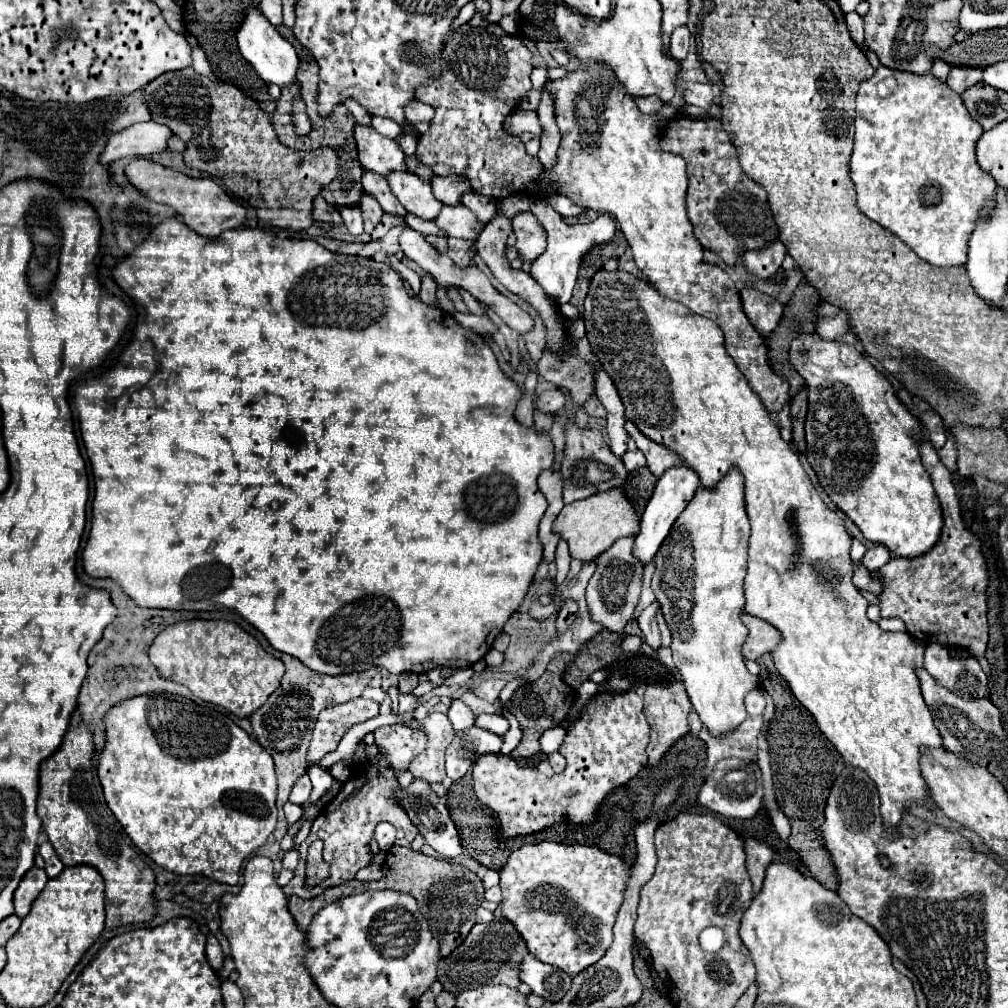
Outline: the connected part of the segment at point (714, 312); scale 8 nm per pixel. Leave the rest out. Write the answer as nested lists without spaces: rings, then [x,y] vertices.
[[[578,69],[564,79],[550,81],[548,89],[554,93],[556,123],[560,127],[562,141],[558,147],[558,161],[554,167],[542,171],[542,175],[538,177],[540,185],[552,187],[554,191],[562,193],[582,209],[612,215],[618,221],[626,241],[630,243],[634,261],[638,269],[646,275],[648,283],[662,297],[680,301],[690,311],[716,321],[724,331],[728,355],[738,363],[748,383],[756,387],[756,393],[764,399],[765,407],[772,413],[782,411],[782,407],[790,401],[788,383],[772,371],[768,363],[768,345],[764,343],[762,335],[754,329],[754,325],[748,321],[736,285],[718,265],[706,263],[702,259],[704,247],[694,237],[694,227],[686,213],[686,189],[688,189],[686,165],[682,157],[660,149],[660,133],[656,129],[656,117],[648,117],[642,111],[638,111],[634,99],[626,93],[620,81],[606,77],[598,79],[592,75],[592,71],[586,69]]]

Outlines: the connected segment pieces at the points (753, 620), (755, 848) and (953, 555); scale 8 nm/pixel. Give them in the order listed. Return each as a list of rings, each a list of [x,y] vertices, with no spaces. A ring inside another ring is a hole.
[[[744,613],[742,617],[744,625],[748,627],[748,641],[744,643],[744,657],[746,659],[758,659],[770,651],[774,651],[780,645],[780,631],[772,629],[768,621],[762,621],[754,615]]]
[[[746,839],[744,843],[746,843],[746,847],[744,847],[746,849],[746,869],[754,883],[754,893],[758,895],[762,889],[762,883],[764,883],[766,869],[774,861],[774,851],[768,845],[758,843],[754,839]]]
[[[926,437],[920,445],[920,453],[942,503],[944,529],[932,553],[916,559],[894,557],[878,571],[878,575],[872,575],[872,579],[882,585],[882,593],[878,595],[882,617],[900,617],[906,623],[906,631],[922,645],[938,643],[944,647],[962,647],[972,657],[982,657],[988,643],[988,571],[980,539],[964,527],[952,475]]]

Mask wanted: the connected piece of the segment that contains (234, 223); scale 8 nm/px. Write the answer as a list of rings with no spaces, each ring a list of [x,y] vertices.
[[[150,159],[132,161],[126,167],[126,175],[134,187],[146,193],[148,199],[170,205],[172,209],[176,209],[176,213],[182,217],[182,221],[188,227],[192,227],[198,235],[204,235],[208,239],[214,239],[228,229],[238,229],[246,221],[246,207],[240,205],[238,201],[232,201],[226,193],[216,193],[220,189],[214,189],[214,187],[220,187],[220,185],[216,185],[212,179],[192,179],[180,171],[168,169]]]

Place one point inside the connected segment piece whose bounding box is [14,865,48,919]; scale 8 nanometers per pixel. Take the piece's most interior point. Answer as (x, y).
(30, 887)

